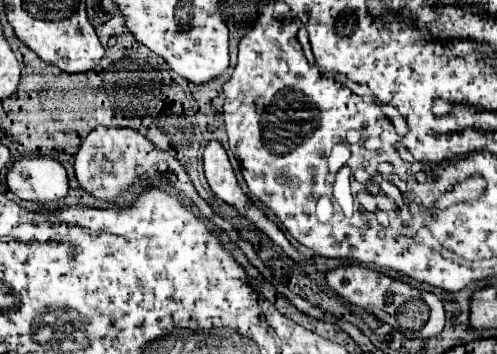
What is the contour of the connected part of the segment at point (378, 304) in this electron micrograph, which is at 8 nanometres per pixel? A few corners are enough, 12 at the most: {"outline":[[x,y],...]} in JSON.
{"outline":[[361,266],[327,286],[405,338],[445,328],[441,300]]}

